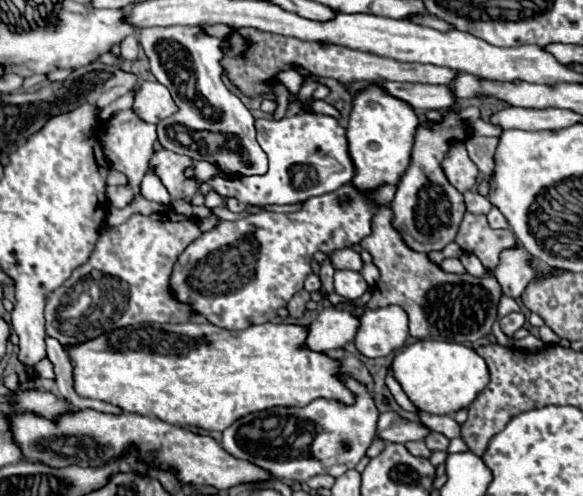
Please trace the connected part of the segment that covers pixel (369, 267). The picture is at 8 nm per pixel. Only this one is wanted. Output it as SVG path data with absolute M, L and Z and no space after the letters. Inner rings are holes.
M367 263L365 267L363 267L363 271L361 271L361 275L363 275L363 279L369 283L369 287L373 287L377 281L379 281L379 269L373 265L373 263Z

